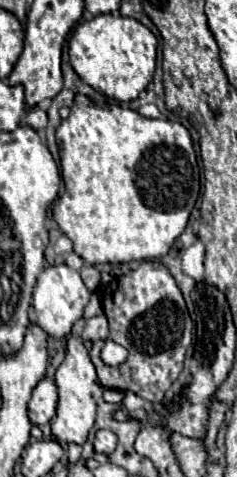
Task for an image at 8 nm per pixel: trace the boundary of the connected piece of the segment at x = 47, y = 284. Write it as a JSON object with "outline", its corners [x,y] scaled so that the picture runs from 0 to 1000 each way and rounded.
{"outline":[[[215,556],[181,564],[181,572],[156,581],[156,597],[139,610],[139,652],[148,652],[148,677],[232,715],[257,715],[291,702],[308,677],[350,665],[350,648],[376,635],[376,606],[359,602],[342,577],[283,556]]]}

